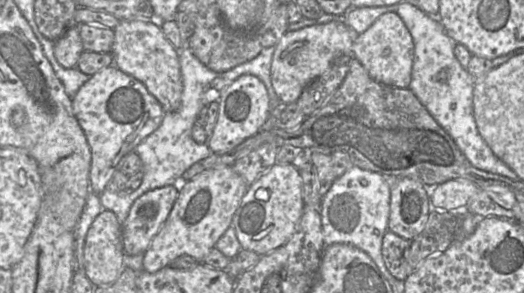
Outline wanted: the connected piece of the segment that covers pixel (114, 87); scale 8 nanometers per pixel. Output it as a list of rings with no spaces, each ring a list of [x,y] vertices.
[[[115,65],[89,77],[72,98],[72,109],[91,149],[90,191],[97,195],[112,181],[122,158],[158,129],[165,115],[146,86]]]

